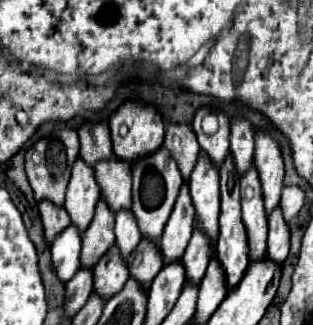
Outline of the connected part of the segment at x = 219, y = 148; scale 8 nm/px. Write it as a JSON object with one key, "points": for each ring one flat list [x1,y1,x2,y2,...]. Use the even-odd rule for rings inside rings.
{"points":[[211,108,197,110,197,114,193,118,193,130,197,134,197,140,199,140,199,146,201,146,203,154,219,168,225,162,227,154,229,154,229,118,223,112,217,112,219,128,217,128,217,132,213,136,207,136,201,130,201,122,209,112,211,112]]}

